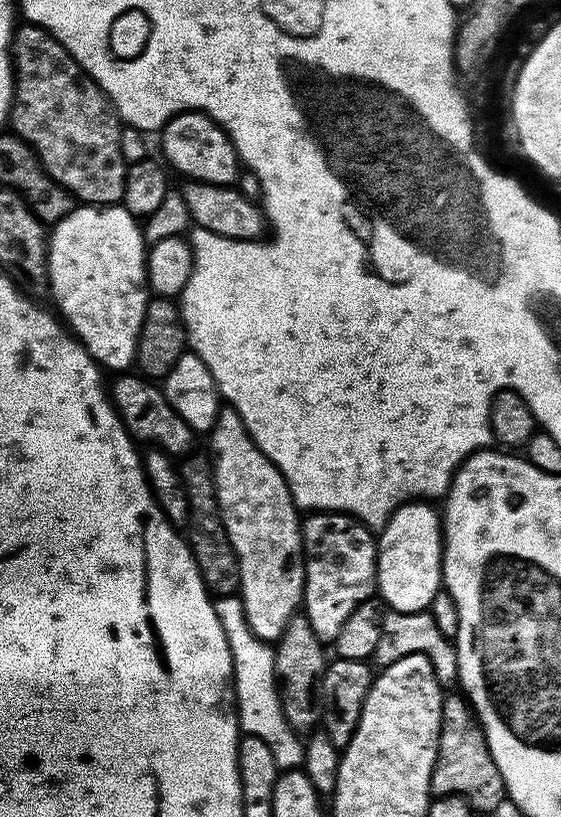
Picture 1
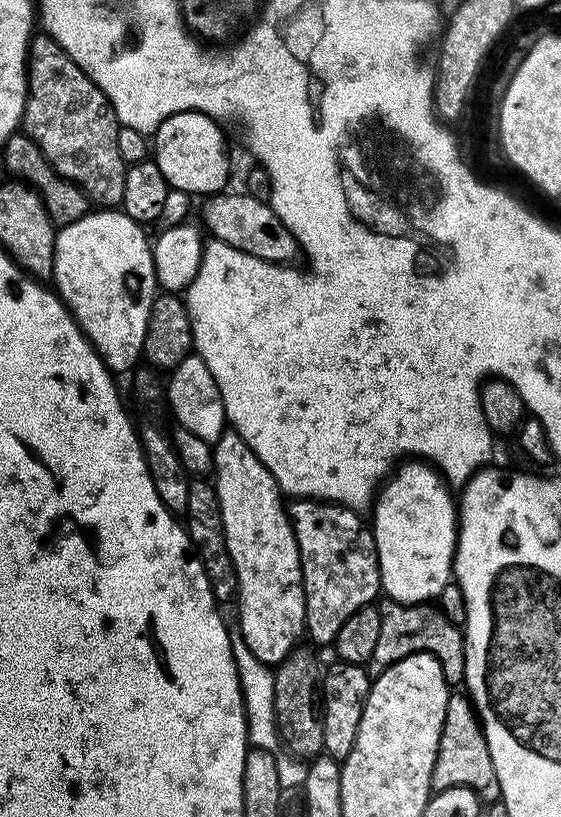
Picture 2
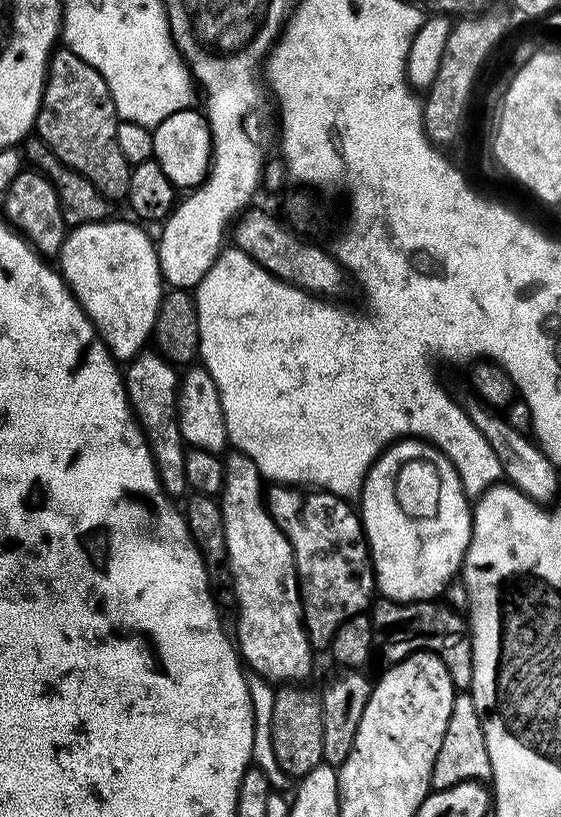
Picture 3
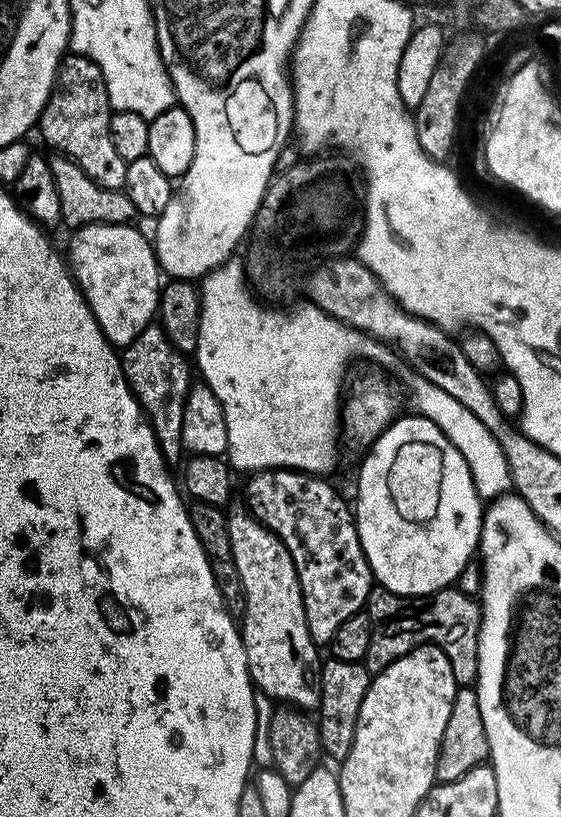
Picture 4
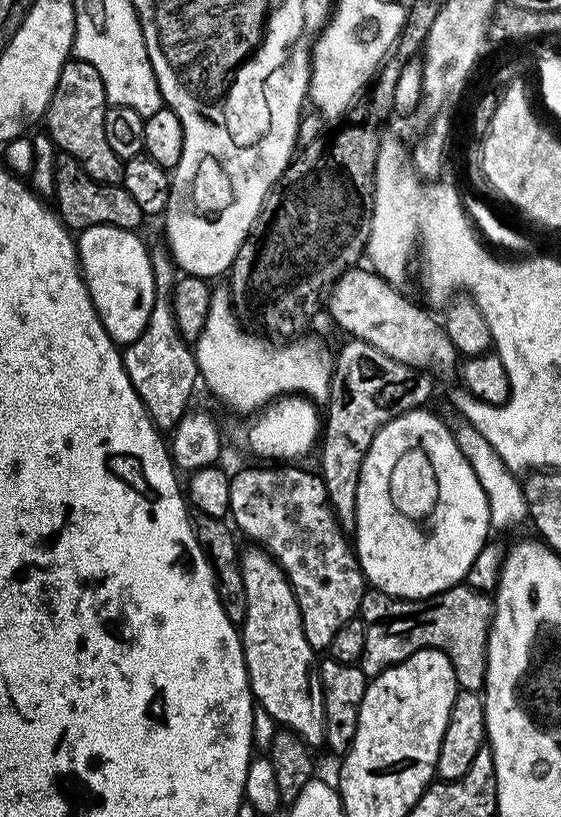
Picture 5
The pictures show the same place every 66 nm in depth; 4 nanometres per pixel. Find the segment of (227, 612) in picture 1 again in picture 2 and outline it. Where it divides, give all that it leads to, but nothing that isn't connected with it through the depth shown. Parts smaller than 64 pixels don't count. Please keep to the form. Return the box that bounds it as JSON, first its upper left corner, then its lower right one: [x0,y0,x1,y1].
[232,634,309,789]

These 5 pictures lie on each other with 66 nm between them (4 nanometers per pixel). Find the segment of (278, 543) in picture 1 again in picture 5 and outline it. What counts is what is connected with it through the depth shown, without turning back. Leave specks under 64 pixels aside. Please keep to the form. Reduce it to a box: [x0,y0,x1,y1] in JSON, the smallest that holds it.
[240,546,324,747]

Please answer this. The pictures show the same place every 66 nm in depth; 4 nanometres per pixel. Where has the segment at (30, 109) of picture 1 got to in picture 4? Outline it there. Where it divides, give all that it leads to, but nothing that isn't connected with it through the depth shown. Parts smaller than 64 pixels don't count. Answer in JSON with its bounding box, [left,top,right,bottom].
[38,55,128,190]

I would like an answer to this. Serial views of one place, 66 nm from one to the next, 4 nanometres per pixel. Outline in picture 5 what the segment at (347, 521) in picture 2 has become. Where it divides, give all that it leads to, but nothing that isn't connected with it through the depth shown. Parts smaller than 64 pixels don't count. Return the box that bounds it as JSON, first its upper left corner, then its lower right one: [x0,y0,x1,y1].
[228,466,366,650]

